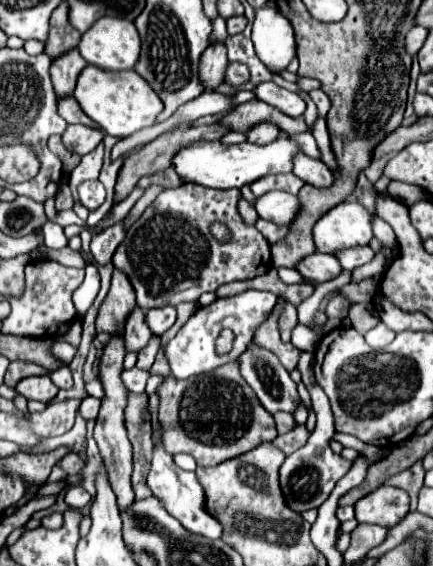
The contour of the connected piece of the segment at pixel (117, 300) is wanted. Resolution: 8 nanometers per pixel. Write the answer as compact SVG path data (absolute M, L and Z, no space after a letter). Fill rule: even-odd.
M114 269L110 291L98 309L96 331L114 333L116 329L120 329L120 325L134 307L136 307L136 293L128 277L120 273L120 269Z

